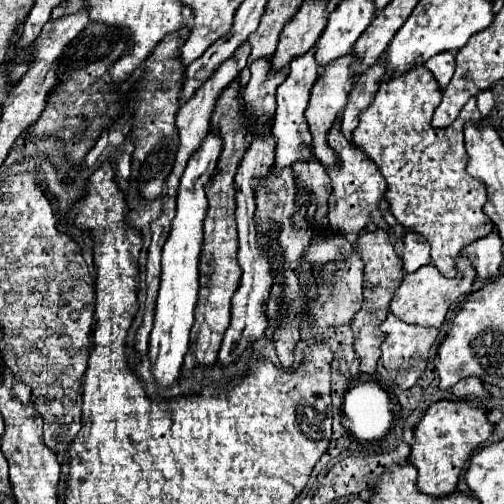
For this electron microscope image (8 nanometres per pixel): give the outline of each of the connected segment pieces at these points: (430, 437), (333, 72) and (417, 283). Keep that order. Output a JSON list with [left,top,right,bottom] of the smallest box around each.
[[409,400,493,496],[307,54,355,166],[391,254,475,328]]

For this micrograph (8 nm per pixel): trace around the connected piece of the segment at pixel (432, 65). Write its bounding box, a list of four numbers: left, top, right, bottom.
[425,52,455,90]

